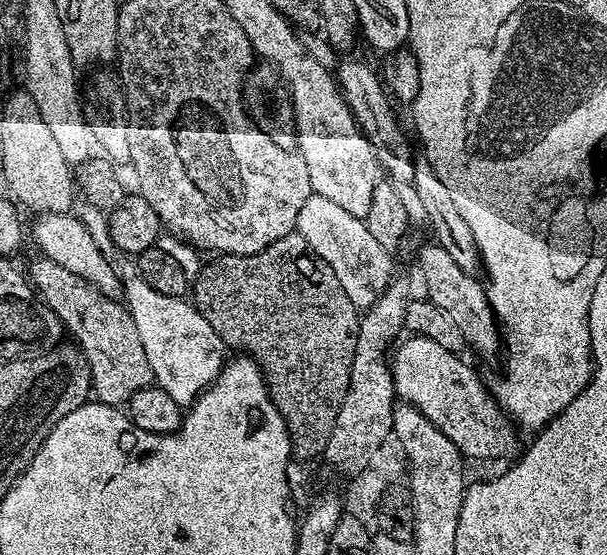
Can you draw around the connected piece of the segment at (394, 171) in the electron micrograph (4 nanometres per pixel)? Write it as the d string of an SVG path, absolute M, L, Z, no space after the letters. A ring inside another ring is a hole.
M346 59L342 64L337 64L336 80L342 90L346 103L349 104L354 118L359 127L368 136L371 147L377 156L381 170L390 175L402 175L398 177L410 177L414 173L415 160L410 159L410 147L406 144L404 136L398 132L398 123L394 120L394 115L390 112L392 106L377 74L374 75L362 63L353 63Z

